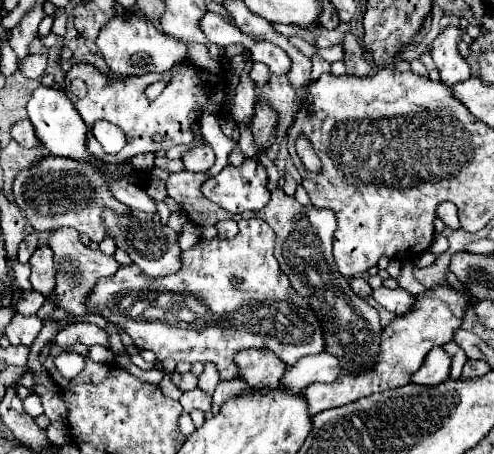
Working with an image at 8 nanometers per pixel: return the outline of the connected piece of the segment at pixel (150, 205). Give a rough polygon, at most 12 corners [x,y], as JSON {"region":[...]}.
{"region":[[119,180],[111,192],[131,210],[157,214],[157,204],[139,186]]}

